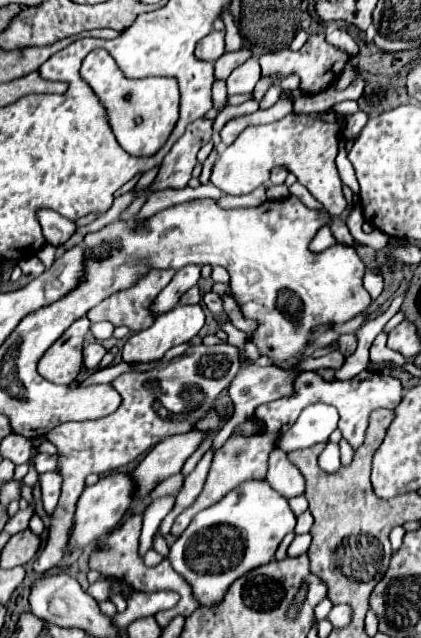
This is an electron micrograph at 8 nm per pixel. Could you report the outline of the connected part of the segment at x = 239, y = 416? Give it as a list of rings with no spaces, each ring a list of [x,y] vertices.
[[[208,291],[208,293],[204,293],[204,303],[206,303],[206,307],[214,313],[214,317],[216,317],[218,321],[222,321],[220,327],[228,333],[228,343],[234,345],[234,347],[238,347],[238,355],[240,355],[240,371],[238,371],[238,375],[234,377],[232,385],[228,387],[228,395],[230,395],[230,399],[232,399],[232,403],[234,403],[234,415],[224,423],[222,431],[214,437],[214,443],[212,443],[214,447],[212,447],[212,449],[220,449],[220,445],[226,443],[226,439],[234,433],[234,429],[236,429],[240,423],[244,423],[246,419],[250,419],[250,417],[254,415],[254,409],[256,409],[258,405],[270,403],[270,401],[280,399],[280,397],[290,397],[288,393],[294,391],[294,379],[296,379],[300,373],[304,373],[304,371],[314,371],[314,369],[318,369],[318,365],[320,365],[320,367],[338,369],[338,367],[344,363],[344,355],[342,355],[340,351],[330,351],[328,355],[324,355],[324,357],[320,357],[320,359],[308,357],[308,359],[300,361],[300,365],[292,365],[290,369],[282,369],[282,367],[256,367],[256,365],[252,365],[252,363],[248,361],[248,357],[246,357],[244,349],[242,349],[243,345],[248,340],[248,335],[242,333],[242,331],[238,331],[232,323],[226,321],[226,315],[224,315],[224,311],[222,311],[222,299],[220,299],[214,291]]]

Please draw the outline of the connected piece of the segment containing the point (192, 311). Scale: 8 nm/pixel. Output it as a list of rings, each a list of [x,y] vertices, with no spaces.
[[[190,305],[190,307],[174,307],[172,311],[164,313],[164,317],[158,317],[152,327],[134,333],[122,347],[122,361],[126,363],[154,363],[164,357],[164,353],[180,343],[190,341],[192,337],[198,335],[198,331],[204,325],[204,311],[200,305]]]

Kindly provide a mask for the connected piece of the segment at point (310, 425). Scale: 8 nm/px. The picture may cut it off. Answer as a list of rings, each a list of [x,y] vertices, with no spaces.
[[[324,403],[310,405],[302,411],[298,421],[282,437],[278,437],[276,445],[286,453],[290,453],[300,447],[326,443],[330,433],[336,429],[336,423],[338,423],[338,411],[334,407]]]

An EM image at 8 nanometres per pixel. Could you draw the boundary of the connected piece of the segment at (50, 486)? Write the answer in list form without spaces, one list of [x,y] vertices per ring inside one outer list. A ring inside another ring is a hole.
[[[42,473],[40,475],[42,483],[42,503],[46,513],[50,513],[56,507],[56,501],[60,497],[60,487],[62,487],[62,475],[60,473]]]

